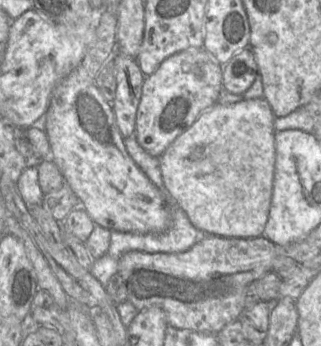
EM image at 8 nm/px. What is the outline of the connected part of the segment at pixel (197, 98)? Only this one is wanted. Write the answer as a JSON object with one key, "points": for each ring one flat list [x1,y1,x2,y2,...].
{"points":[[188,48,168,57,152,75,145,76,134,136,146,152,159,158,201,113,218,103,223,66,204,48]]}

